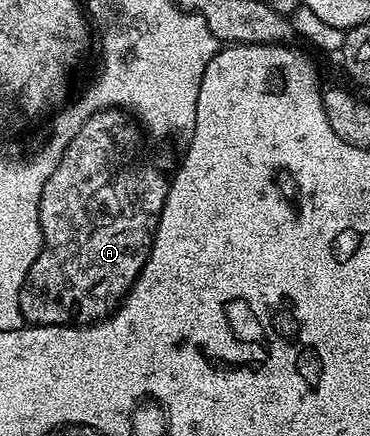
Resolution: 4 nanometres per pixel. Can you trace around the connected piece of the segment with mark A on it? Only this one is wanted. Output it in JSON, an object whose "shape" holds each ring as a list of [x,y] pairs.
{"shape":[[[106,109],[97,111],[75,133],[75,137],[61,154],[61,160],[55,165],[51,177],[47,177],[47,185],[43,187],[41,200],[39,201],[39,225],[41,226],[41,252],[31,265],[31,269],[25,278],[25,284],[21,290],[19,305],[21,306],[21,317],[29,325],[88,325],[96,323],[112,315],[117,309],[118,303],[129,294],[133,288],[134,281],[139,277],[147,257],[151,253],[151,245],[155,237],[155,229],[159,225],[159,217],[163,213],[163,205],[167,201],[169,192],[168,174],[164,175],[153,163],[129,163],[137,155],[137,142],[143,139],[143,131],[140,126],[126,112],[120,109]]]}

